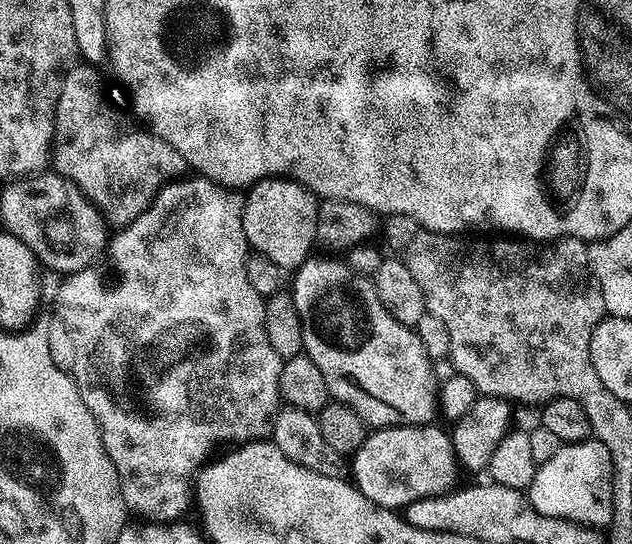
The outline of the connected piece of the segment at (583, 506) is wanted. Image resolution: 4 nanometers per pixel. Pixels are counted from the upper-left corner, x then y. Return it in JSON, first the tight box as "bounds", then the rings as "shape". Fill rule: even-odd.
{"bounds":[528,442,613,528],"shape":[[[568,442],[559,445],[552,460],[544,460],[544,464],[535,469],[528,497],[532,508],[544,516],[556,516],[579,526],[606,528],[612,520],[613,479],[612,460],[602,442]]]}

